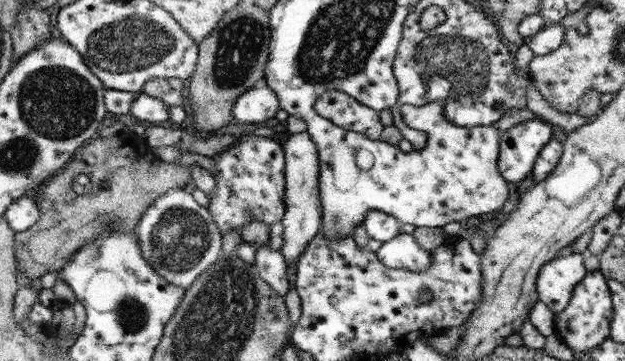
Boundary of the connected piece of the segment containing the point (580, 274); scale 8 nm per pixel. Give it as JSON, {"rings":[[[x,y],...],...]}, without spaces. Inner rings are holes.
{"rings":[[[566,253],[549,260],[540,267],[538,278],[536,279],[538,300],[542,301],[555,313],[563,311],[571,299],[575,286],[580,283],[587,272],[582,254]]]}

